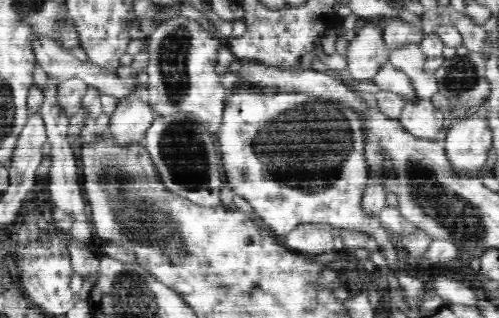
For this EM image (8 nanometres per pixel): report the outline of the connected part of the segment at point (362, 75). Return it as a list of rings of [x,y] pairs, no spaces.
[[[367,20],[359,24],[356,36],[346,48],[346,71],[350,80],[369,83],[387,63],[390,51],[383,41],[383,30],[379,21]]]

